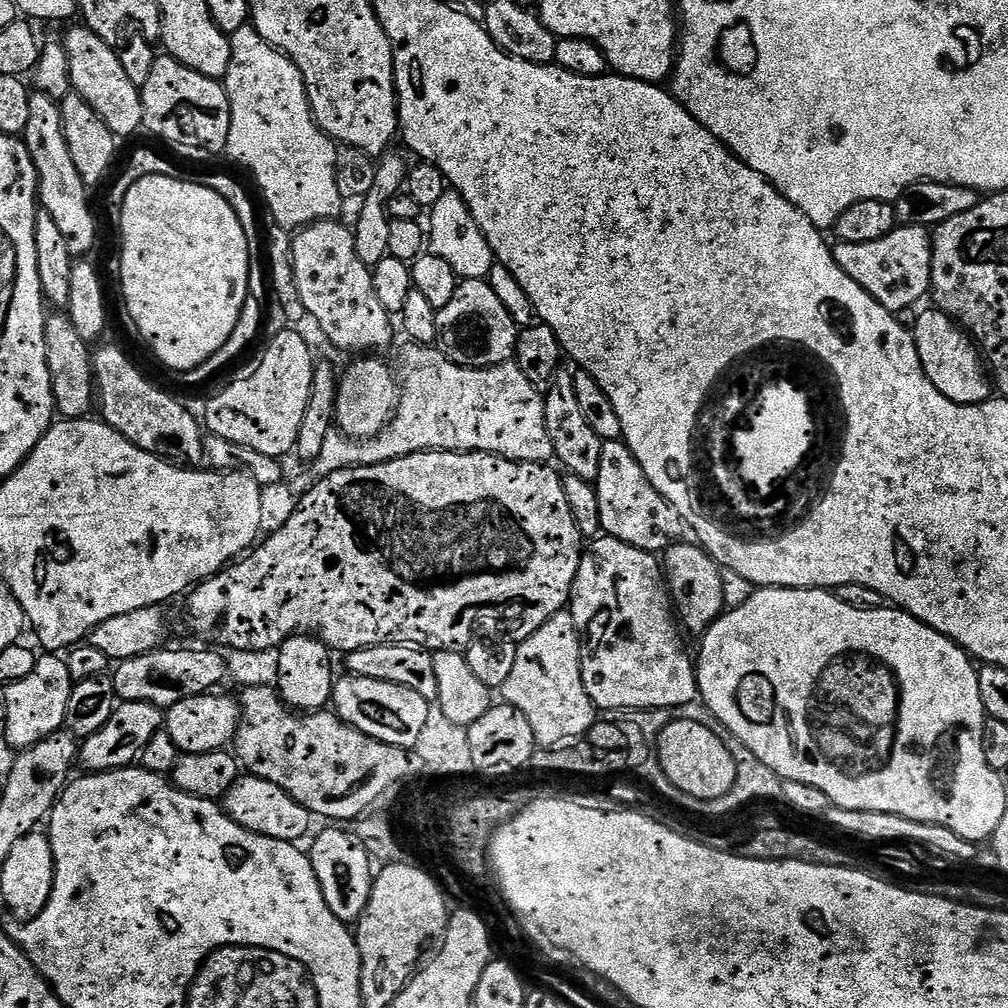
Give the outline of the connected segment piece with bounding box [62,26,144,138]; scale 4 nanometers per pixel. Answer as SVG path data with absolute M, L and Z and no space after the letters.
M87 26L79 27L70 29L68 37L63 37L62 40L70 57L73 89L82 98L86 98L90 106L94 106L96 113L104 119L106 126L110 126L117 138L132 136L144 128L144 107L140 101L140 89L134 86L134 82L130 82L130 78L126 78L119 51L113 45L102 42L102 38L98 38L98 34L91 32Z

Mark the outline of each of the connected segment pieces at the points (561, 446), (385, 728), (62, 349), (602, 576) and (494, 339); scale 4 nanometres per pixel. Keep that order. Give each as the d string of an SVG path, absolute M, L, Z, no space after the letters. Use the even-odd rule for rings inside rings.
M561 370L556 375L550 390L544 396L544 409L546 410L546 432L550 434L553 457L557 461L560 459L559 467L567 475L595 482L602 467L604 440L598 438L598 434L594 434L594 429L588 425L580 409L578 393L574 390L574 375L571 371Z
M344 674L333 683L332 704L336 715L345 725L349 724L349 729L401 750L415 749L430 711L430 702L406 686L351 674Z
M52 310L44 317L46 334L46 362L50 366L50 382L54 390L56 411L63 419L79 420L87 417L94 408L94 373L92 371L93 349L89 341L78 334L67 311Z
M604 534L593 539L580 557L578 574L572 587L570 611L580 635L580 669L586 694L597 709L616 714L619 708L636 710L679 709L697 699L694 656L684 649L678 617L668 594L668 582L661 561L618 538Z
M461 280L458 290L454 290L454 298L450 298L448 305L438 309L436 317L443 347L456 364L467 368L489 368L507 364L516 355L516 343L520 337L520 329L517 328L514 318L510 318L506 306L502 306L498 294L494 294L494 290L489 286L487 280Z

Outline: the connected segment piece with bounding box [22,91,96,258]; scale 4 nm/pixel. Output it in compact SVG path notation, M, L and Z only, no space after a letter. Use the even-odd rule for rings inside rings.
M33 91L30 95L30 118L22 133L24 144L30 150L30 158L40 179L38 204L50 213L54 223L61 228L73 257L84 258L96 244L96 216L88 209L89 185L82 182L82 174L70 158L70 146L66 146L66 134L62 134L62 110L60 101L48 94Z

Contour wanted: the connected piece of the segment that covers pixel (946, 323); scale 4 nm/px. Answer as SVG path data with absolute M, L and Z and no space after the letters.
M939 310L920 312L917 326L914 329L914 339L918 358L922 362L922 370L930 382L946 398L959 404L983 404L994 392L994 384L986 371L985 361L978 351L971 336L951 320L945 312Z

